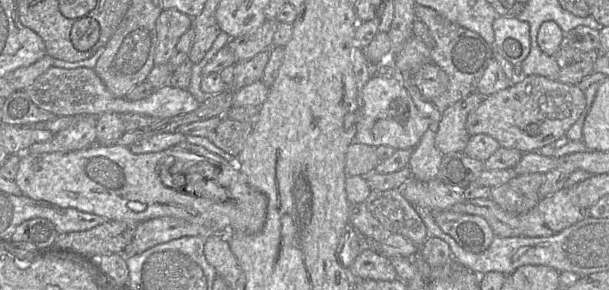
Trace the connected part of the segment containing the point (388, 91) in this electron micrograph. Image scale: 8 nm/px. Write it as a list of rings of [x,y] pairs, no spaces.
[[[372,75],[362,90],[362,107],[354,142],[368,146],[391,146],[394,149],[414,149],[430,125],[420,114],[407,89],[397,75]]]

